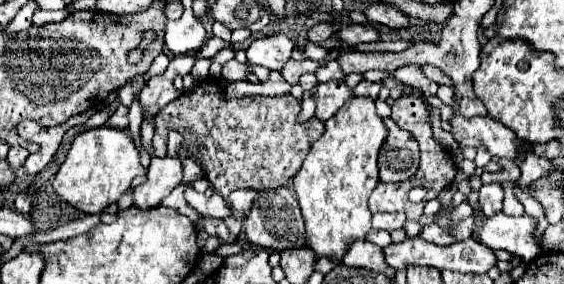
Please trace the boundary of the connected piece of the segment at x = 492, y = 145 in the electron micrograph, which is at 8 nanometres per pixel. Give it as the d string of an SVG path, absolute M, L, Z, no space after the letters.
M457 97L451 103L453 107L453 117L449 119L451 123L451 135L459 145L469 145L469 147L479 147L485 145L487 151L495 157L507 157L515 159L517 149L523 141L517 139L517 135L505 127L501 121L495 121L493 117L463 117L459 113L459 103Z

